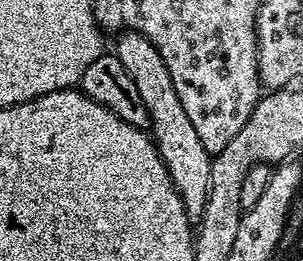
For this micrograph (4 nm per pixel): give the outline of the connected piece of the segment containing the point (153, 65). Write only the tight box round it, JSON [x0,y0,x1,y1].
[114,31,213,219]

